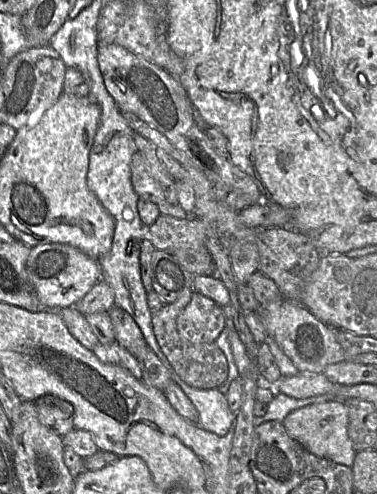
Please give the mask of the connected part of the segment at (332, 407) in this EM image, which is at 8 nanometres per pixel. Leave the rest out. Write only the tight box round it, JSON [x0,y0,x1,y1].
[282,400,356,467]

